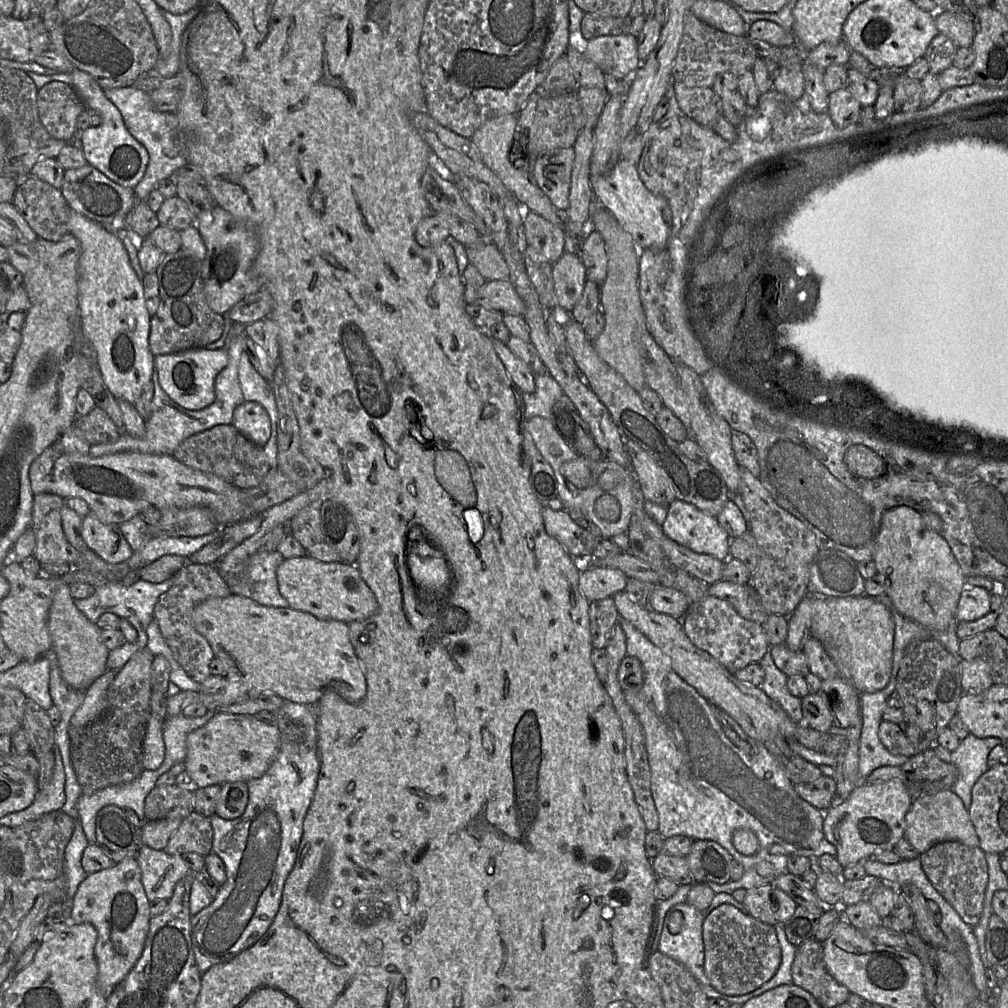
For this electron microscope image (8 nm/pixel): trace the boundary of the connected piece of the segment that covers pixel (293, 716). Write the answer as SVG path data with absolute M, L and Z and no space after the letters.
M284 701L280 709L278 709L276 712L272 712L276 715L277 725L280 729L280 747L276 758L274 759L266 773L259 778L251 779L246 782L249 792L249 802L245 809L245 812L240 817L231 820L221 818L217 814L213 814L209 818L211 826L213 828L212 853L216 854L222 859L225 865L227 878L225 883L219 887L219 891L216 897L212 900L211 904L202 909L197 914L193 915L190 920L192 928L192 949L194 952L197 967L201 974L205 973L214 965L230 961L239 953L255 944L267 932L279 910L285 881L296 861L298 847L303 835L303 821L313 800L320 770L320 761L317 749L317 718L315 710L313 710L312 707L314 706L306 706L304 704L294 703L291 701Z

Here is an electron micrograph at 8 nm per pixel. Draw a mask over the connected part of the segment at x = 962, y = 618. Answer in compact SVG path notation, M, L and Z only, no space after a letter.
M965 585L957 605L955 623L971 622L985 616L990 609L990 596L984 588Z

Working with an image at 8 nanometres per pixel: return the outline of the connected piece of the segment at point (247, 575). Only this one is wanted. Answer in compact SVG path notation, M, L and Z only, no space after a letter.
M278 550L257 551L246 562L239 578L226 575L224 580L233 594L252 599L261 605L287 608L289 603L279 591L276 575L283 560Z

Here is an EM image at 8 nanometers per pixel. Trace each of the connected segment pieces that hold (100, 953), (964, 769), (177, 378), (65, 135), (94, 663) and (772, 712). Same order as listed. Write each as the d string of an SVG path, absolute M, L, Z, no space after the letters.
M136 856L118 862L115 866L88 874L80 883L73 899L69 921L74 924L91 923L97 930L94 954L98 965L97 986L109 997L114 987L131 971L140 958L149 931L149 900L141 880L141 869Z
M968 734L951 752L949 763L954 764L959 772L951 791L960 797L966 809L970 807L973 785L989 769L989 752L1000 744L1004 745L1005 741L997 737L977 738L973 734Z
M232 323L225 344L217 350L202 347L155 356L155 366L162 389L174 402L189 410L201 410L212 404L215 400L215 380L228 363L230 344L245 332L245 328L246 324Z
M50 82L37 92L37 110L48 133L59 140L70 142L76 135L77 118L85 109L72 86Z
M66 583L56 589L50 607L48 628L63 680L73 689L86 691L107 671L106 662L110 650L101 641L102 629L76 607Z
M625 591L616 593L613 599L620 617L629 621L668 656L674 671L694 687L708 703L728 713L748 736L757 742L765 743L770 736L781 735L787 745L787 739L794 739L799 723L794 722L759 686L738 680L711 655L696 647L685 634L681 621L669 615L643 609Z

